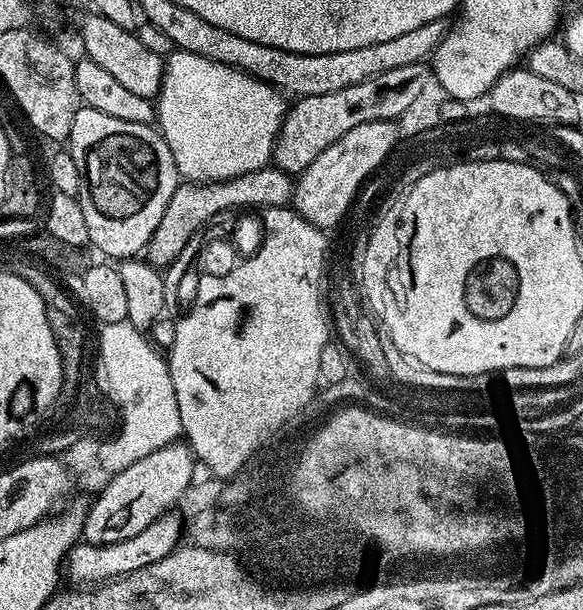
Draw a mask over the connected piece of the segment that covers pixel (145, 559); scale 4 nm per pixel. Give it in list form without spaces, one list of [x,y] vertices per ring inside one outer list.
[[[167,512],[161,514],[155,522],[148,524],[148,528],[144,528],[144,532],[140,532],[136,536],[132,536],[123,542],[110,544],[108,546],[92,546],[89,544],[79,544],[70,550],[70,557],[68,559],[68,574],[70,570],[71,583],[74,584],[101,584],[111,581],[115,578],[123,578],[126,574],[136,572],[140,568],[144,568],[148,564],[156,564],[156,560],[164,560],[164,556],[173,554],[175,550],[179,549],[180,543],[184,538],[184,522],[181,517],[177,518],[177,513]]]

